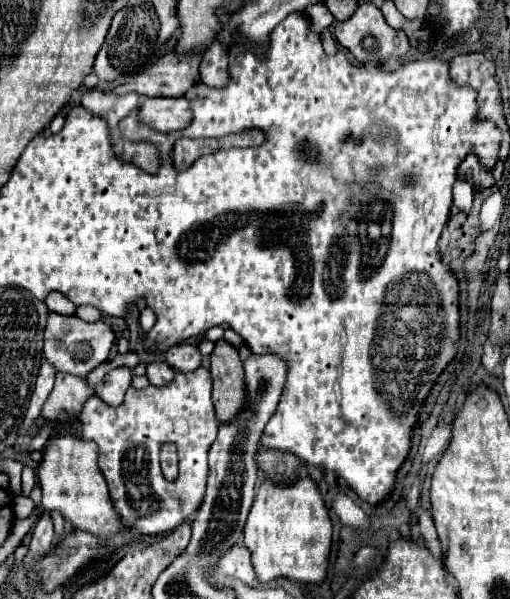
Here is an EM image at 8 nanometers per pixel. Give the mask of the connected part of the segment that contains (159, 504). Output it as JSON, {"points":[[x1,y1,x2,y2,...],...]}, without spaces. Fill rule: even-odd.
{"points":[[198,367,192,373,176,373,172,385,126,391,120,407,102,405,98,397,90,397,80,413,82,439,98,445,98,467,104,475,114,509,128,531,122,531,122,541,130,543,138,537,164,535,186,523,206,491,208,479,208,449,216,439,218,421,210,399,210,371],[164,443,178,447,180,475,176,481,166,481,160,471,158,455]]}

